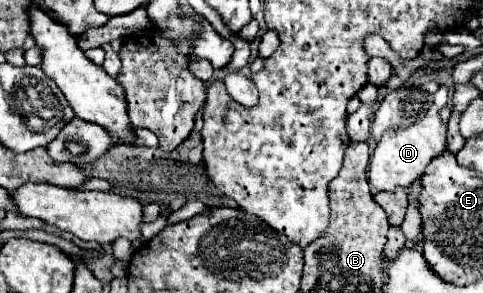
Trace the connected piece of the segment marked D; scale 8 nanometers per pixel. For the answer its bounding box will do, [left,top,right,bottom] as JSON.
[368,86,448,190]

